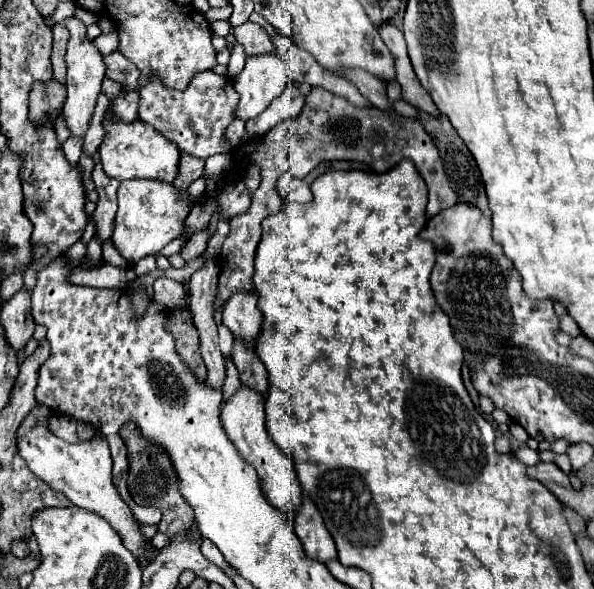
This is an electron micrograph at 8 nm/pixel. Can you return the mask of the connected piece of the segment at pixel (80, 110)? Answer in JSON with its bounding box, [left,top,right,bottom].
[62,16,106,138]

